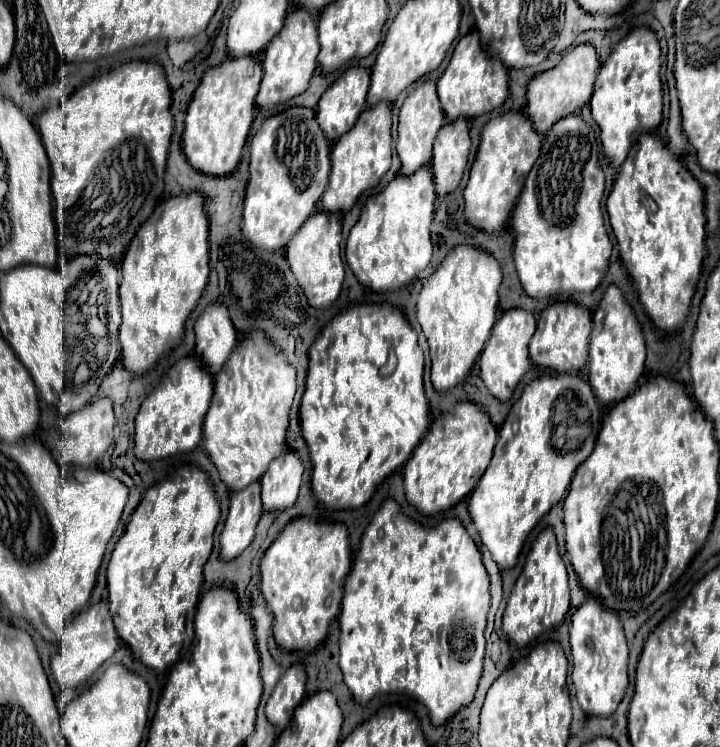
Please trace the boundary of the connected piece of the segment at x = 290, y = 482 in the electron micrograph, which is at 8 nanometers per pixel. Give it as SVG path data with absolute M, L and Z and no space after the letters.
M292 450L278 456L278 460L272 460L268 472L260 480L264 510L276 512L294 506L302 482L302 472L302 462Z

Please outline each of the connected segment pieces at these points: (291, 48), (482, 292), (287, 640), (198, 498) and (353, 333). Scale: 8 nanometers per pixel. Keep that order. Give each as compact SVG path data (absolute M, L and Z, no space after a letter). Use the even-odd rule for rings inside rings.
M296 8L294 12L288 14L284 28L280 30L278 36L274 36L268 50L264 52L264 58L262 58L264 78L260 84L260 92L256 96L256 106L260 110L268 110L268 108L274 108L274 106L288 102L288 100L300 96L302 92L306 92L308 82L318 68L316 56L318 56L316 20L308 10Z
M456 246L426 280L416 306L416 318L430 346L432 384L446 392L460 384L490 338L498 312L498 286L502 280L496 258L474 246Z
M296 518L260 560L260 590L274 616L274 638L286 652L316 652L328 636L332 620L340 614L344 580L352 568L348 532L344 524Z
M184 466L144 494L112 552L108 564L108 606L116 632L132 648L134 658L158 674L168 672L178 662L182 648L194 640L194 612L200 598L202 570L212 552L218 518L220 504L208 482L208 474L196 466Z
M358 304L348 308L346 312L338 314L318 336L318 340L312 344L310 348L310 368L308 368L308 378L306 378L306 392L302 396L302 404L300 404L300 428L302 428L302 436L308 444L310 450L310 458L312 458L312 492L318 498L318 502L328 508L328 510L354 510L354 508L362 508L364 504L370 502L372 494L376 492L378 484L388 478L400 464L404 464L410 454L414 452L414 448L420 444L422 436L428 430L430 424L430 412L428 412L428 400L424 394L424 386L422 386L422 372L424 372L424 354L418 346L416 340L416 332L412 330L412 326L408 324L406 316L402 314L400 308L392 306L392 304ZM388 350L396 352L398 364L396 370L390 376L380 376L380 368L384 366L386 358L388 358Z

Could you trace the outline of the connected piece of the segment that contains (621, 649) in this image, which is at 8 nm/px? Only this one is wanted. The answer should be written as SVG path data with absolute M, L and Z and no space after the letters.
M596 598L586 600L572 614L570 644L574 660L574 688L586 716L612 716L628 688L628 644L618 614L604 608Z

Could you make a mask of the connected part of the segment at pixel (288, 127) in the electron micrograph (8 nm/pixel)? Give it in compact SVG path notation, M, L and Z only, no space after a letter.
M288 108L282 114L276 114L264 122L258 134L250 142L250 182L246 186L246 200L242 212L242 234L262 250L282 250L298 232L298 228L318 210L318 200L326 190L330 176L330 144L320 130L314 110L308 108Z

